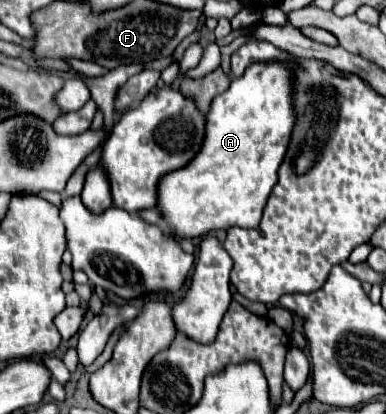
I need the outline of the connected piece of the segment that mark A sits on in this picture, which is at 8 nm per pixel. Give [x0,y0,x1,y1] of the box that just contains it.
[158,58,298,238]

